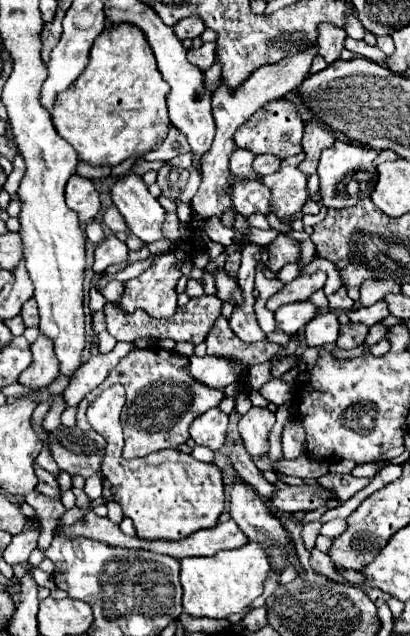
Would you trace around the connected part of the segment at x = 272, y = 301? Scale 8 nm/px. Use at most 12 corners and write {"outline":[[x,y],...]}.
{"outline":[[323,272],[299,274],[269,298],[275,312],[289,302],[307,300],[325,284]]}

